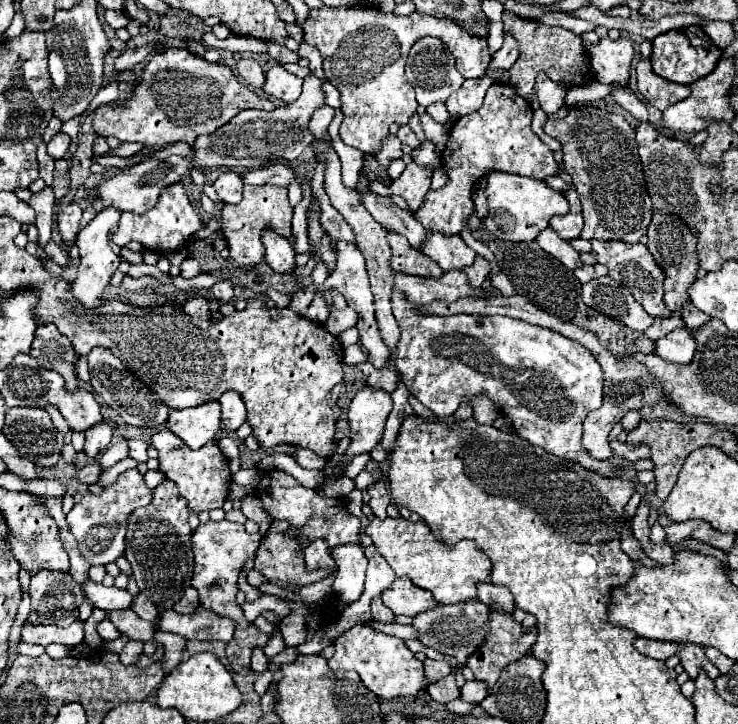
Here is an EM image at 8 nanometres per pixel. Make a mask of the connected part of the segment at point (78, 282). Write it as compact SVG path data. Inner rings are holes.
M104 208L102 212L96 214L96 218L78 234L76 246L80 248L80 264L78 264L78 272L74 282L70 284L70 292L72 296L78 300L78 304L86 310L98 308L100 304L104 304L104 290L110 284L120 258L112 252L110 248L110 228L118 224L122 212L116 212L116 208Z

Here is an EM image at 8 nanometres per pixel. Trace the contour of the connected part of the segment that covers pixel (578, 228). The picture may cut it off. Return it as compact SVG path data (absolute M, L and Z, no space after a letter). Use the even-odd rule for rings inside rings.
M568 190L566 198L570 202L570 212L564 216L552 216L550 228L556 230L564 240L574 240L574 238L580 238L580 232L582 232L582 224L584 224L582 208L580 208L576 190Z

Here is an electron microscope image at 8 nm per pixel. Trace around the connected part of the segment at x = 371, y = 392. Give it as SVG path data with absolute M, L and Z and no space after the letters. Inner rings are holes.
M366 386L362 388L350 402L348 410L348 422L350 422L350 440L352 444L340 458L340 472L336 476L342 476L346 472L346 466L350 460L358 454L368 454L384 434L386 418L392 410L392 398L390 392Z

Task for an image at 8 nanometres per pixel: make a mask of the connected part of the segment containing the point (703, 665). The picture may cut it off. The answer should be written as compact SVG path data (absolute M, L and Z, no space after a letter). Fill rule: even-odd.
M684 644L684 646L680 646L678 656L682 658L682 666L688 672L690 680L696 680L696 676L700 672L706 672L706 676L710 676L710 678L718 678L720 676L720 670L706 658L704 648L700 648L700 646Z

